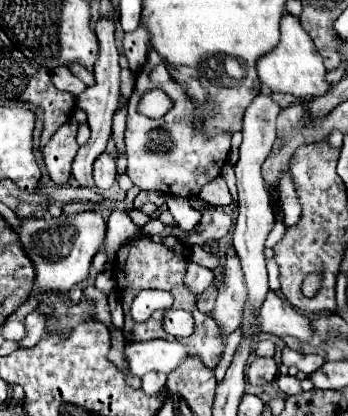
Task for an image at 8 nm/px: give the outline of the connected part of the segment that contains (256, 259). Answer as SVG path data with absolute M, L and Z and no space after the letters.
M259 93L247 107L243 117L243 143L239 147L239 161L235 163L237 173L237 189L239 189L239 209L237 209L237 223L233 231L233 247L241 259L243 273L245 273L245 285L247 285L247 303L245 303L245 315L243 321L253 315L253 309L265 299L269 285L267 285L267 269L265 269L265 239L269 231L273 229L273 207L269 201L269 191L263 185L261 177L261 165L265 157L271 151L271 145L277 137L275 121L281 113L281 107L271 99L269 93Z

